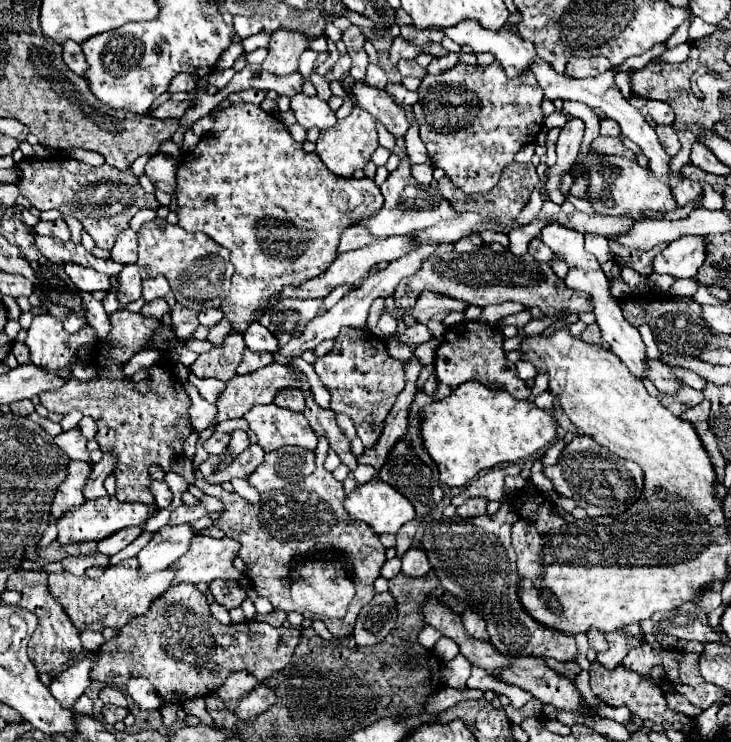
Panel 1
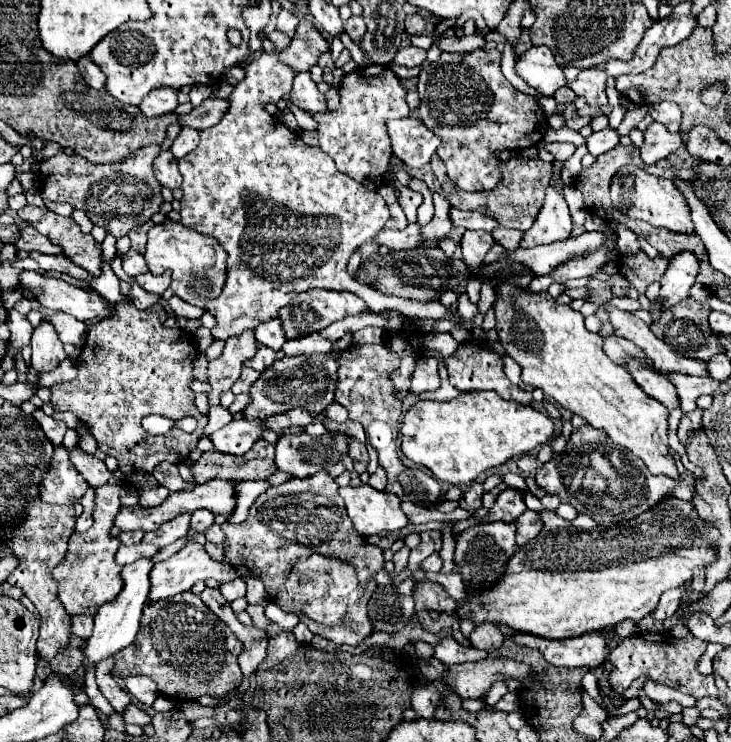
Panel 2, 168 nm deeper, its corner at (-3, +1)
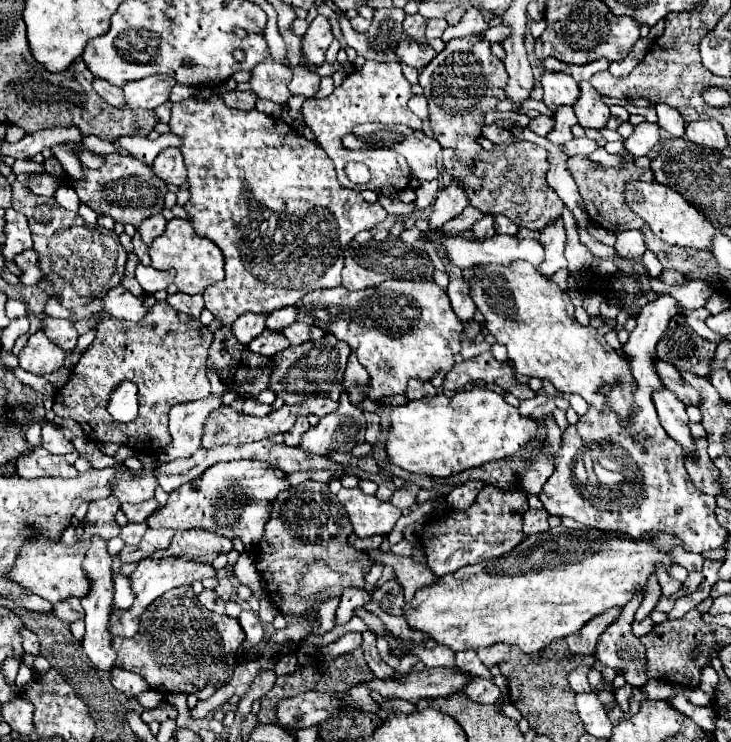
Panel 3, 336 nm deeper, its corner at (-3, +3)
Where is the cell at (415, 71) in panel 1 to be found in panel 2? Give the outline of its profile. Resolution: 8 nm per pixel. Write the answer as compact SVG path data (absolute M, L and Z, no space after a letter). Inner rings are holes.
M404 47L396 53L394 63L404 65L404 67L418 67L426 63L426 51L418 49L418 47Z

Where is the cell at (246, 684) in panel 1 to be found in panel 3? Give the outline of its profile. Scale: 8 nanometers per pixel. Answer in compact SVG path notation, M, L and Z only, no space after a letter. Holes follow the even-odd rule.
M204 589L200 595L198 595L202 607L206 607L208 611L214 611L214 613L220 613L224 615L224 601L210 589Z

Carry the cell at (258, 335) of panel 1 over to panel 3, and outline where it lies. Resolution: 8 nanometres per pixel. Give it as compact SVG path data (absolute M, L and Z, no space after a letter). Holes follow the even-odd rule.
M296 307L276 309L268 315L268 329L284 329L296 321L296 315L298 315Z

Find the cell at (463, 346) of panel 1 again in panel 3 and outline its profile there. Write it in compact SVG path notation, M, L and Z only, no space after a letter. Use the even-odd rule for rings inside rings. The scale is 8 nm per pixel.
M482 353L478 357L472 357L468 361L454 365L454 369L446 375L442 387L446 391L458 391L474 379L482 379L486 383L496 383L504 391L514 393L520 401L534 397L534 391L528 385L520 385L516 381L512 369L506 363L498 363L490 353Z

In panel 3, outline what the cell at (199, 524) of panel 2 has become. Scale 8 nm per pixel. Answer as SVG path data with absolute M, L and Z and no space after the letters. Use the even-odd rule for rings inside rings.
M190 531L190 533L174 533L172 543L166 551L154 553L152 557L188 557L200 559L206 555L220 555L230 553L234 549L232 541L226 537L218 537L208 531Z

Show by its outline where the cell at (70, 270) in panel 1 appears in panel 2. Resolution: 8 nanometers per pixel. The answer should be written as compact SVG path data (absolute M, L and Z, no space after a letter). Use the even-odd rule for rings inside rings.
M30 253L32 259L38 261L40 269L44 271L54 271L54 273L66 273L70 277L76 277L76 279L84 279L84 281L90 281L92 275L78 267L72 259L68 259L66 255L44 255L44 253Z

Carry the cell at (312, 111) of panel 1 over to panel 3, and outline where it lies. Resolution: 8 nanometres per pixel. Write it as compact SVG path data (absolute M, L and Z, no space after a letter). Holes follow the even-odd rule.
M294 67L292 69L292 79L288 83L288 89L294 95L306 95L306 97L314 97L318 93L318 85L320 85L320 77L306 69L306 67Z

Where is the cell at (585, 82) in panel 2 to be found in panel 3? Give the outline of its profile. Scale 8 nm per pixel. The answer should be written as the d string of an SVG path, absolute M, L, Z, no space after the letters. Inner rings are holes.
M588 81L580 83L580 101L576 101L574 111L578 125L582 125L584 129L604 129L610 119L608 105L602 103L600 93Z

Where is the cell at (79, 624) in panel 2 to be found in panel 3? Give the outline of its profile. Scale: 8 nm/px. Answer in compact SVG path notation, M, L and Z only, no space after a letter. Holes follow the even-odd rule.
M68 597L60 603L54 603L54 615L64 623L74 623L78 619L84 619L84 609L80 605L80 599Z

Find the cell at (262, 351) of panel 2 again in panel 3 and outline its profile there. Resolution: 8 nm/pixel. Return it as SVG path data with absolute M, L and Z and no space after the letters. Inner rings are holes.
M264 329L262 335L258 335L256 339L252 339L252 341L248 343L248 349L252 349L254 353L260 353L260 355L272 357L272 353L278 353L278 351L286 349L288 345L290 345L288 339L286 339L280 331Z

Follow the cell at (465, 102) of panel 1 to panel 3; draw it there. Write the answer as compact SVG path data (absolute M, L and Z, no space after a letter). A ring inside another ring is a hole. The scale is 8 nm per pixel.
M482 33L448 41L446 49L420 71L420 85L424 87L424 97L428 99L430 123L436 139L444 149L454 149L466 165L472 165L472 159L482 151L476 141L484 125L482 115L494 111L500 101L498 95L504 95L506 81L508 73L504 63L492 53L490 41L486 41Z

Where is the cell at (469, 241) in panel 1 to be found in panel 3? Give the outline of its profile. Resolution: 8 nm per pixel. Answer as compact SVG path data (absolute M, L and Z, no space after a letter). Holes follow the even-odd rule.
M484 215L484 219L480 219L472 227L472 231L474 231L474 237L492 237L492 235L496 235L496 231L494 231L494 217L492 215Z

